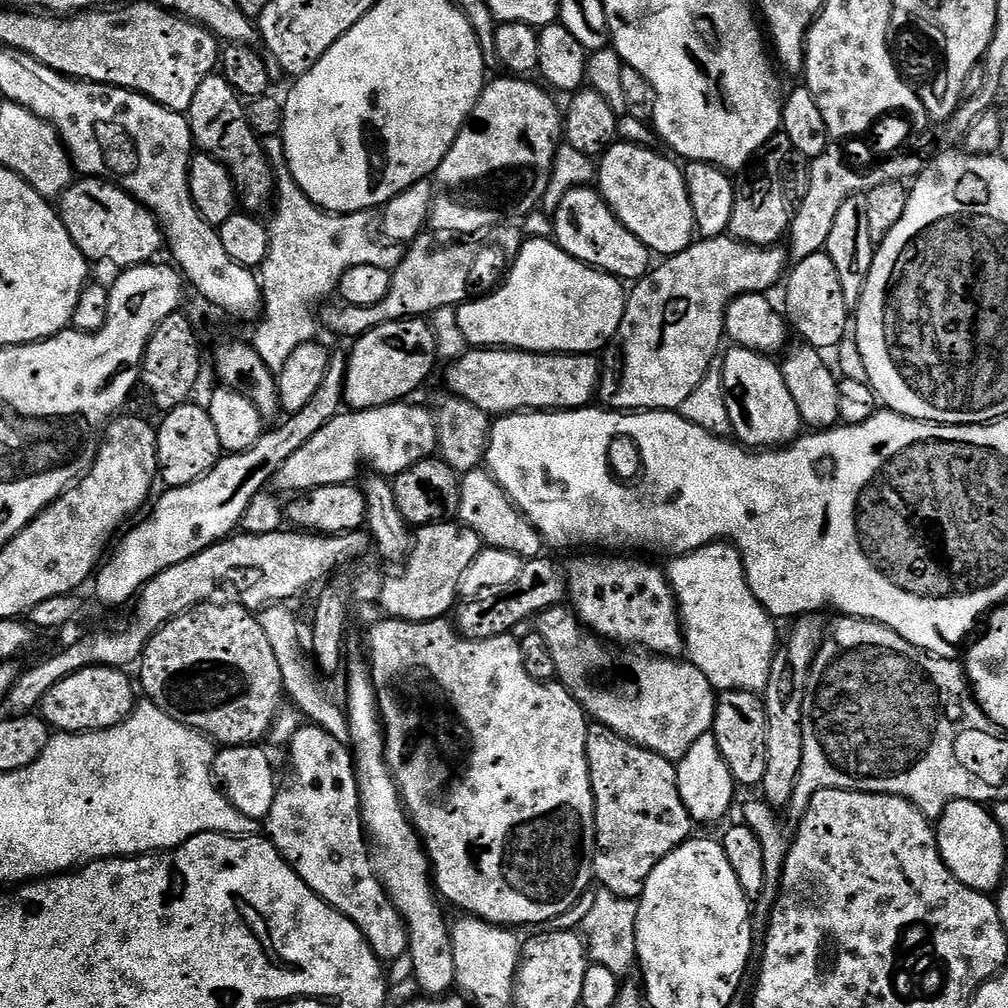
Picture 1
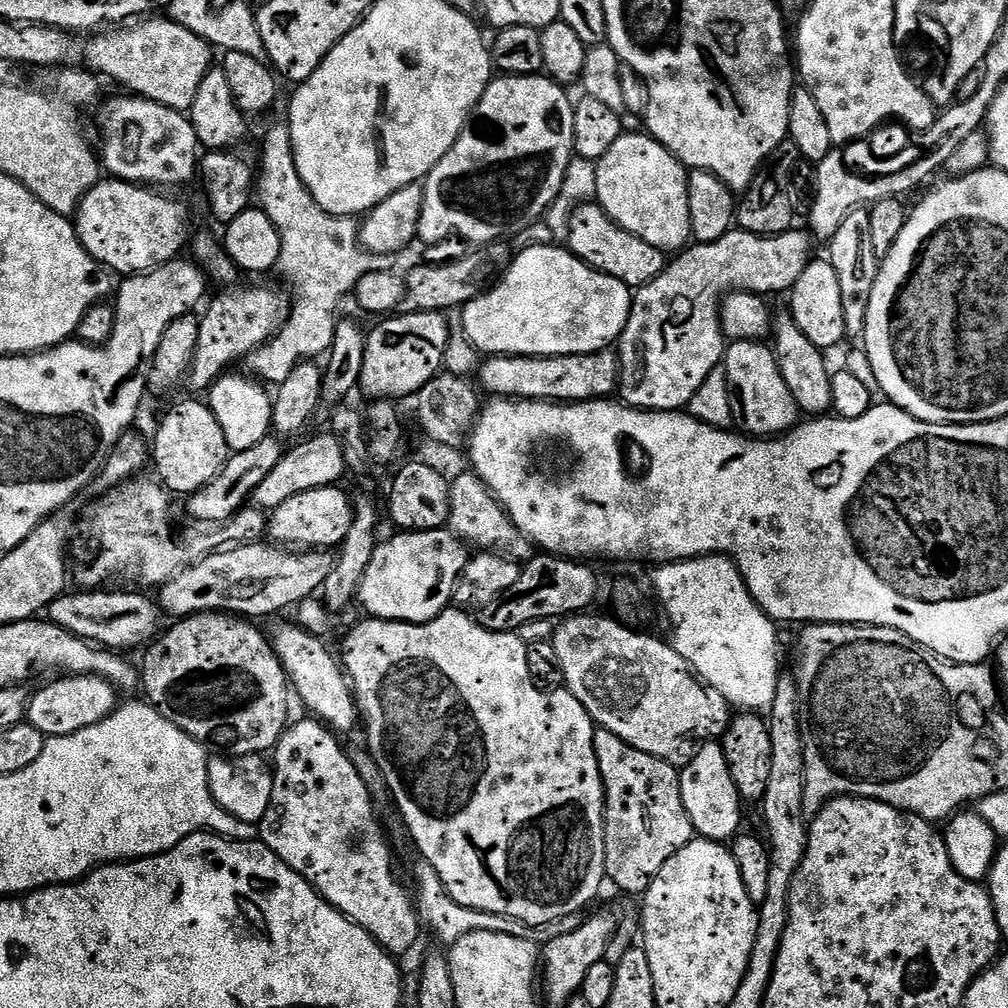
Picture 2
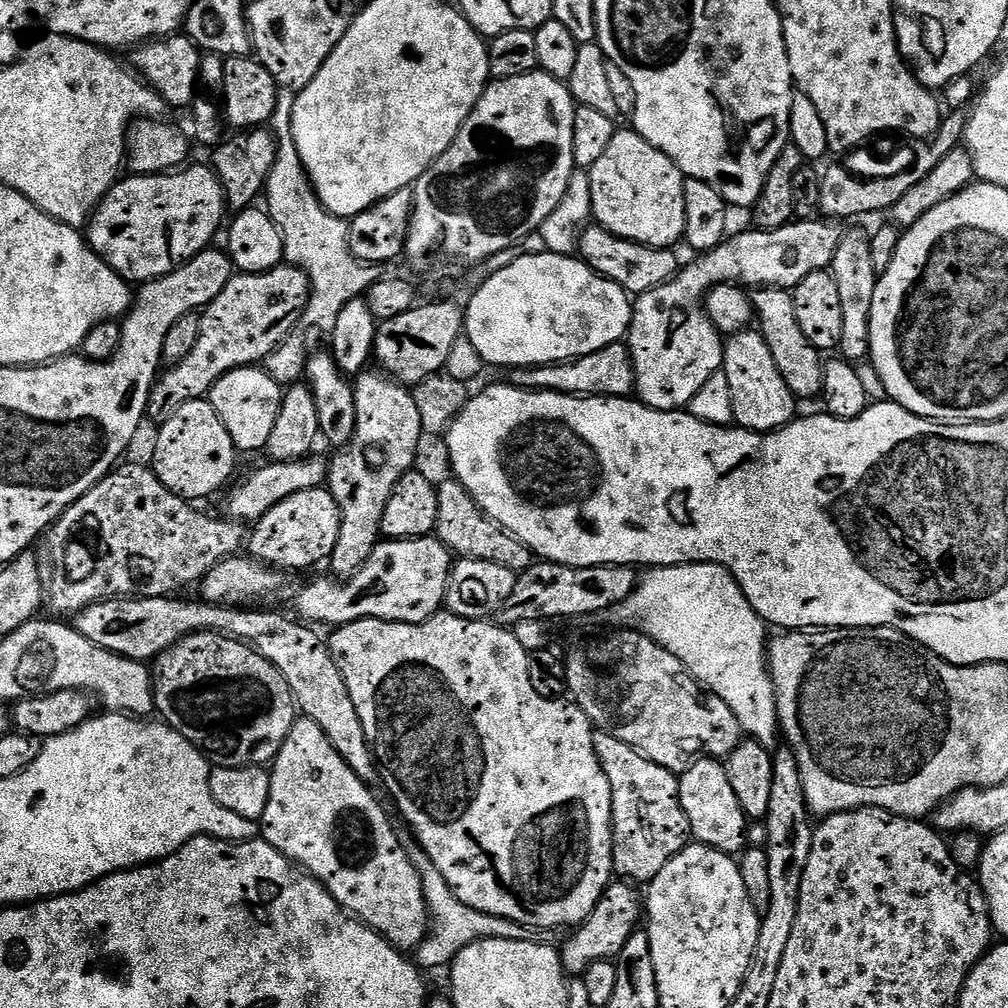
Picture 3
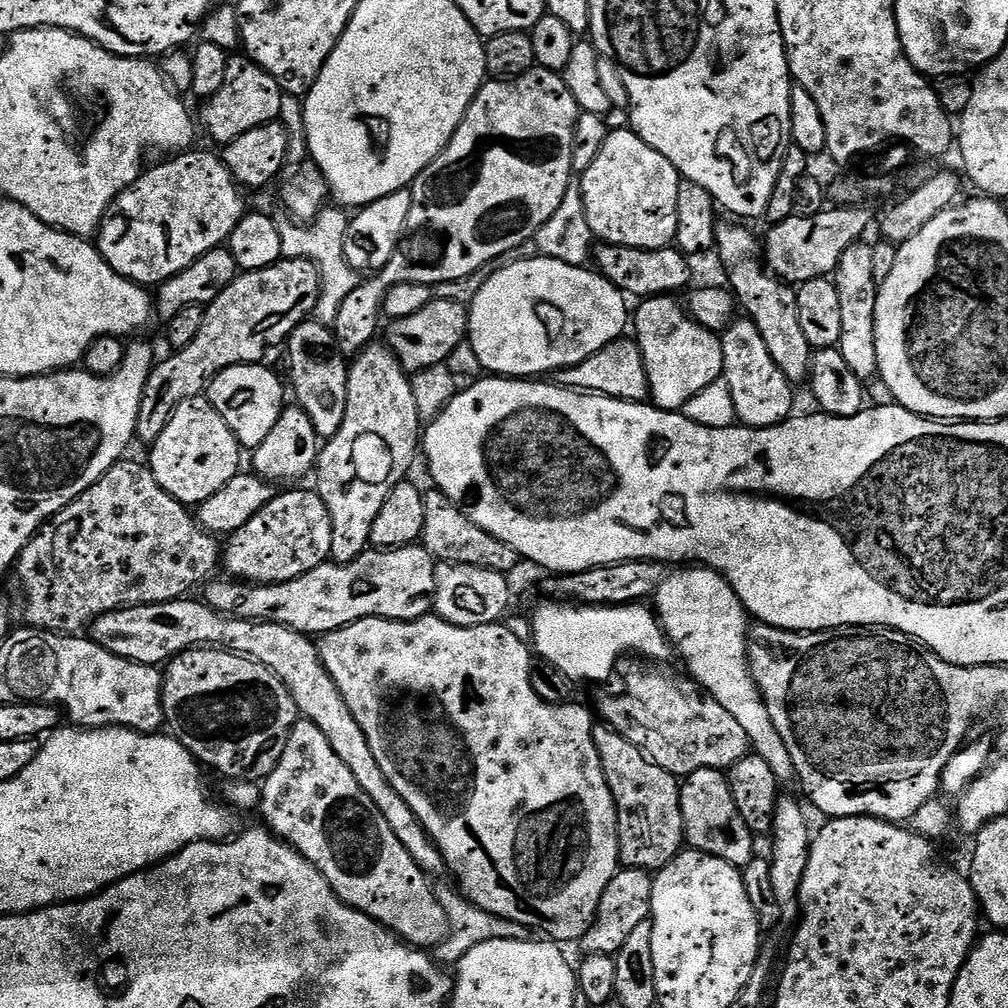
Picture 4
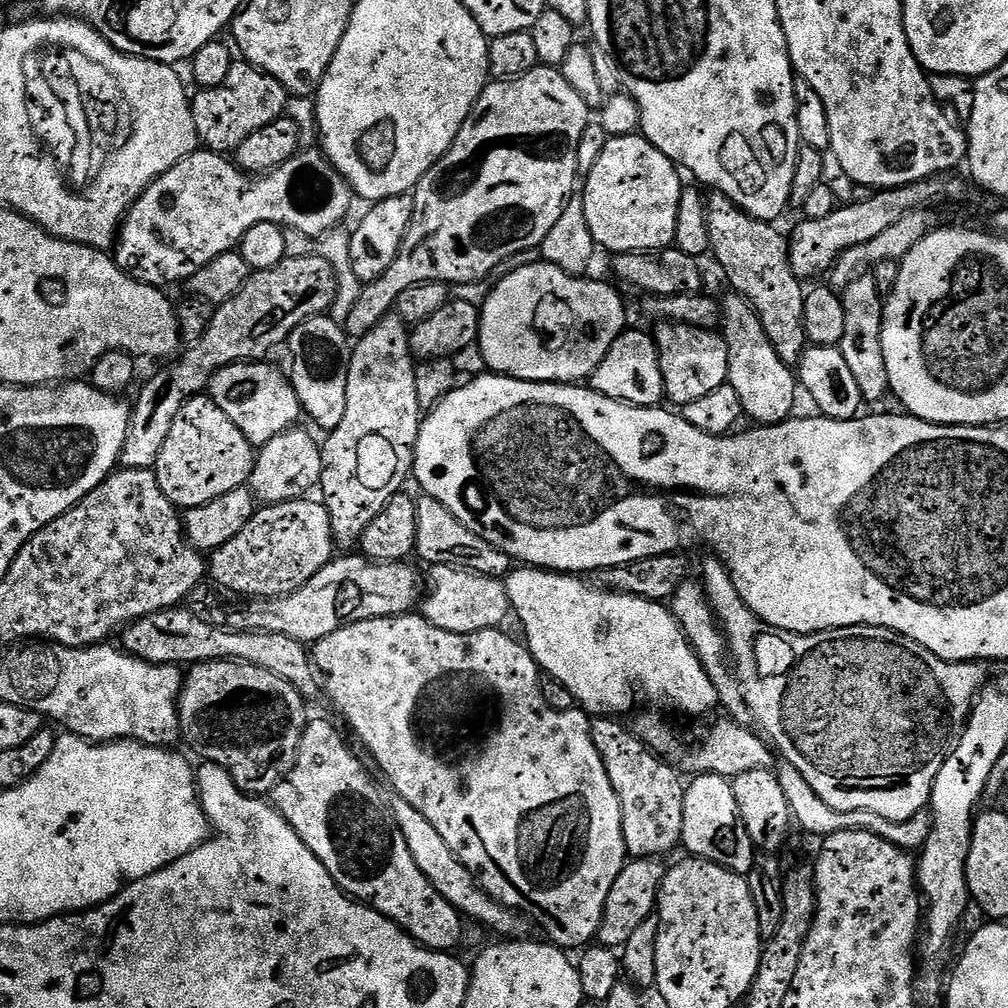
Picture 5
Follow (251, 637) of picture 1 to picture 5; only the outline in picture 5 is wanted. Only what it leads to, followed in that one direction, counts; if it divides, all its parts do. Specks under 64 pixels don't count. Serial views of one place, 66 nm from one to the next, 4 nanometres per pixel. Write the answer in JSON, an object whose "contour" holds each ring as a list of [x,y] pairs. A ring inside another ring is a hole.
{"contour":[[[207,660],[204,664],[194,664],[187,669],[180,685],[180,735],[183,743],[188,743],[201,757],[201,761],[222,766],[230,774],[232,784],[245,794],[268,794],[288,775],[296,761],[296,751],[304,733],[306,715],[304,716],[305,697],[290,682],[278,678],[278,674],[270,674],[270,670],[262,670],[253,664],[242,664],[239,660]]]}

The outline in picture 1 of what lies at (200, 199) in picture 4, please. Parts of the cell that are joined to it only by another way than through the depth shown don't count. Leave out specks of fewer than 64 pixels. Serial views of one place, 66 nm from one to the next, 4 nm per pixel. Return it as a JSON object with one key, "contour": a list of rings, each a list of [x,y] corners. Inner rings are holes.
{"contour":[[[77,179],[59,197],[58,211],[80,253],[92,262],[105,260],[108,264],[117,264],[120,270],[133,268],[136,264],[155,261],[160,248],[162,252],[166,244],[156,215],[111,180]]]}

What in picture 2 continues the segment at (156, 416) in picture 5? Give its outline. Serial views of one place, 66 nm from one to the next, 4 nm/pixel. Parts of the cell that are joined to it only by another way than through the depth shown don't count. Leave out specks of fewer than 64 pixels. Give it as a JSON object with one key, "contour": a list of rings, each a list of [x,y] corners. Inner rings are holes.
{"contour":[[[232,286],[221,296],[216,296],[212,300],[212,305],[208,309],[203,309],[200,316],[200,329],[198,330],[198,350],[194,354],[192,368],[186,377],[187,387],[192,387],[196,392],[207,393],[212,385],[229,371],[228,368],[235,360],[243,361],[251,356],[252,351],[262,347],[267,340],[271,340],[280,331],[284,321],[288,319],[288,309],[290,307],[290,296],[283,287],[280,288],[240,288]]]}

